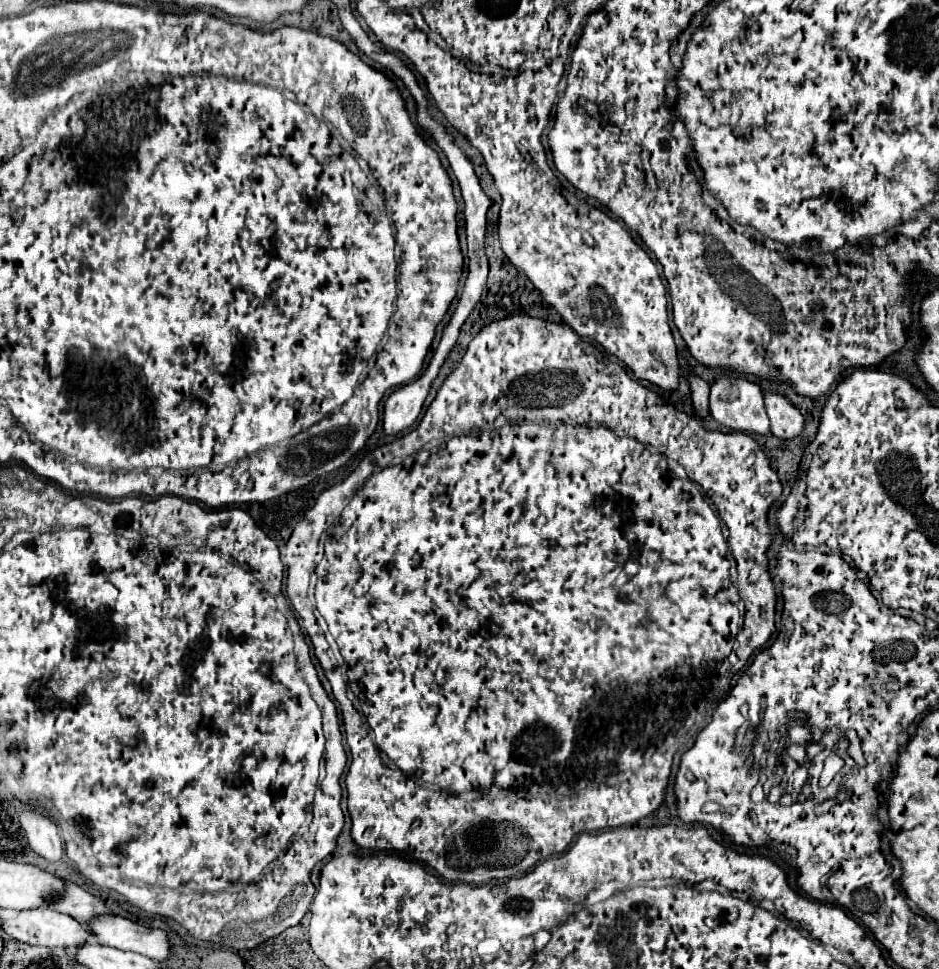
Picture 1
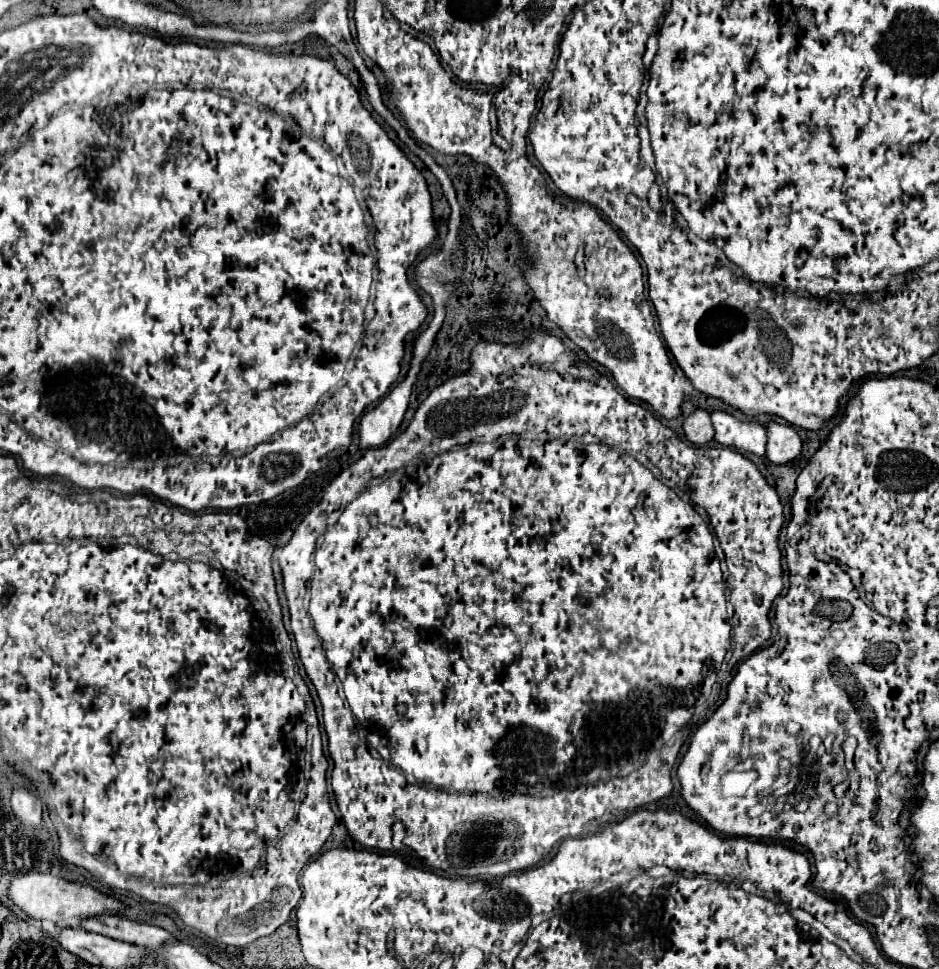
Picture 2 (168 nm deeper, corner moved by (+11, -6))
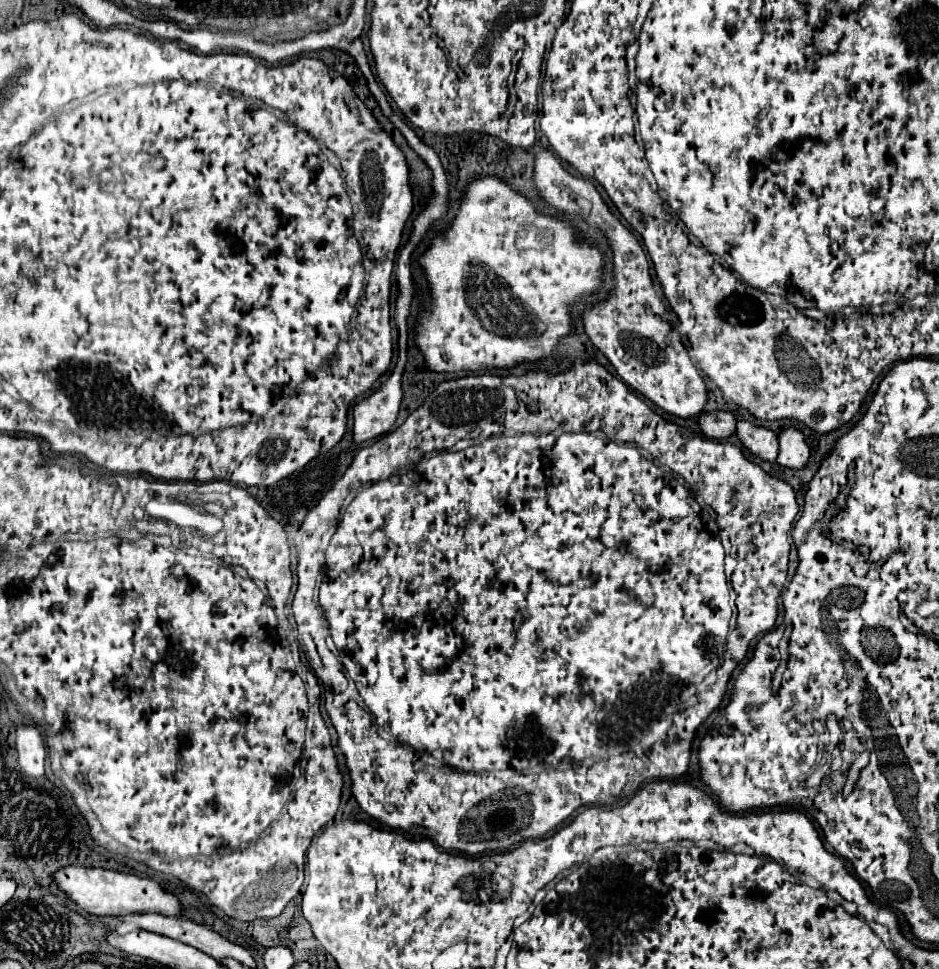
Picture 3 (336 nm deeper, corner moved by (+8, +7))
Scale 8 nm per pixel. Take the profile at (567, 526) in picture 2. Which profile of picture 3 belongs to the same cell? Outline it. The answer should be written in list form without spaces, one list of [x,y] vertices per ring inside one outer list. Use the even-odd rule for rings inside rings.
[[[575,362],[575,364],[573,364],[573,366],[571,366],[571,370],[567,370],[567,372],[551,372],[551,374],[543,374],[543,372],[527,372],[527,374],[523,374],[523,376],[495,376],[495,374],[467,374],[467,376],[461,376],[461,378],[453,378],[453,380],[447,380],[447,382],[443,382],[443,384],[439,384],[439,386],[437,386],[437,388],[435,388],[435,392],[433,392],[433,394],[431,394],[431,396],[429,396],[429,398],[427,398],[427,400],[425,400],[425,402],[423,402],[423,404],[421,404],[421,406],[419,406],[419,408],[417,408],[417,410],[415,410],[415,412],[411,412],[411,414],[409,414],[409,417],[408,417],[408,418],[407,418],[407,420],[406,420],[406,421],[405,421],[405,422],[404,422],[404,423],[403,423],[403,425],[401,425],[401,426],[400,426],[400,427],[398,427],[398,428],[395,428],[395,430],[391,430],[391,432],[387,432],[387,434],[383,434],[383,436],[381,436],[381,438],[377,438],[377,442],[373,442],[373,444],[371,444],[371,446],[365,446],[365,448],[363,448],[363,450],[359,450],[359,452],[357,452],[357,454],[355,454],[355,458],[353,458],[353,462],[351,462],[351,466],[349,466],[349,470],[347,470],[347,472],[345,472],[345,474],[343,474],[343,478],[341,478],[341,480],[339,480],[339,482],[337,482],[337,484],[335,484],[335,488],[333,488],[333,490],[331,490],[331,492],[327,492],[327,494],[325,494],[325,496],[323,496],[323,498],[321,498],[321,502],[319,502],[319,504],[317,504],[317,506],[315,506],[315,508],[313,508],[313,510],[311,510],[311,512],[309,512],[309,514],[307,514],[307,518],[305,518],[305,520],[303,520],[303,524],[301,524],[301,528],[299,528],[299,532],[297,532],[297,536],[295,536],[295,546],[297,546],[297,550],[299,550],[299,552],[297,552],[297,560],[299,560],[299,564],[297,564],[297,576],[298,576],[298,584],[297,584],[297,592],[295,592],[295,598],[293,598],[293,600],[292,600],[292,603],[291,603],[291,606],[292,606],[292,610],[293,610],[293,612],[295,612],[295,622],[297,622],[297,634],[299,634],[299,642],[303,642],[303,638],[311,638],[311,640],[313,640],[313,644],[315,644],[315,652],[317,652],[317,654],[313,654],[313,656],[311,656],[311,654],[307,654],[307,658],[309,658],[309,664],[311,664],[311,668],[313,668],[313,670],[315,670],[315,674],[317,674],[317,676],[319,676],[319,678],[321,678],[321,682],[323,682],[323,688],[325,688],[325,698],[327,698],[327,700],[325,700],[325,710],[327,710],[327,712],[329,712],[329,718],[331,718],[331,724],[333,724],[333,726],[335,726],[335,730],[337,730],[337,734],[339,734],[339,748],[341,748],[341,752],[343,752],[343,756],[345,756],[345,764],[347,764],[347,768],[349,768],[349,770],[351,770],[351,780],[353,780],[353,796],[355,796],[355,800],[357,800],[357,802],[359,802],[359,806],[361,806],[361,808],[363,808],[363,810],[365,810],[365,812],[367,812],[367,814],[369,814],[369,816],[371,816],[371,818],[375,818],[375,820],[381,820],[381,822],[383,822],[383,824],[389,824],[389,828],[395,828],[395,830],[399,830],[399,828],[401,828],[401,830],[407,830],[407,828],[413,828],[413,826],[421,826],[421,828],[425,828],[425,832],[427,832],[427,838],[429,838],[429,840],[433,840],[433,842],[435,842],[435,844],[439,844],[439,846],[441,846],[441,848],[445,848],[445,850],[455,850],[455,852],[467,852],[467,854],[481,854],[481,852],[503,852],[503,850],[505,850],[505,848],[513,848],[513,846],[517,846],[517,844],[521,844],[521,842],[523,842],[523,840],[531,840],[531,838],[541,838],[541,836],[545,836],[545,834],[547,834],[547,832],[549,832],[549,830],[553,830],[553,828],[555,828],[555,826],[559,826],[559,824],[561,824],[561,822],[565,822],[565,820],[567,820],[567,818],[569,818],[569,816],[571,816],[571,814],[573,814],[573,812],[575,812],[575,810],[579,810],[579,808],[581,808],[581,806],[613,806],[613,804],[617,804],[617,802],[619,802],[619,800],[621,800],[621,798],[625,798],[625,796],[633,796],[633,794],[635,794],[635,792],[637,792],[637,788],[639,788],[639,786],[641,786],[641,784],[643,784],[643,782],[651,782],[651,780],[663,780],[663,778],[675,778],[675,776],[681,776],[681,774],[683,774],[683,772],[685,772],[685,770],[687,770],[687,766],[689,766],[689,758],[691,758],[691,744],[693,744],[693,736],[695,736],[695,734],[697,734],[697,728],[699,728],[699,726],[701,726],[701,724],[702,724],[702,723],[703,723],[703,722],[705,722],[705,720],[707,720],[707,716],[709,716],[709,714],[711,714],[711,712],[713,712],[713,710],[715,710],[715,708],[717,708],[717,707],[718,707],[718,706],[719,706],[719,705],[720,705],[720,704],[721,704],[721,702],[723,702],[723,696],[725,696],[725,692],[727,692],[727,684],[729,684],[729,678],[731,678],[731,674],[733,674],[733,670],[735,670],[735,666],[737,666],[737,664],[739,664],[739,662],[741,662],[741,660],[743,660],[743,658],[745,658],[745,654],[747,654],[747,648],[749,648],[749,642],[751,642],[751,640],[753,640],[753,638],[757,638],[757,636],[759,636],[759,634],[763,634],[763,632],[767,632],[767,630],[771,630],[771,628],[773,628],[773,624],[775,624],[775,620],[777,620],[777,598],[779,598],[779,594],[781,594],[781,588],[783,588],[783,584],[785,584],[785,580],[787,580],[787,562],[789,562],[789,530],[791,530],[791,524],[793,524],[793,520],[795,520],[795,516],[797,516],[797,512],[799,512],[799,506],[797,506],[797,500],[795,500],[795,492],[793,492],[793,488],[791,488],[791,486],[789,486],[789,484],[787,484],[787,482],[783,482],[783,480],[779,480],[779,478],[773,478],[773,476],[769,476],[769,474],[767,474],[767,472],[763,472],[763,470],[761,470],[761,468],[759,468],[759,466],[757,466],[757,464],[753,464],[753,462],[749,462],[749,460],[747,460],[747,458],[745,458],[745,456],[743,456],[743,454],[741,454],[741,448],[739,448],[739,446],[733,446],[733,444],[725,444],[725,442],[717,442],[717,440],[709,440],[709,438],[705,438],[705,436],[703,436],[703,434],[691,434],[691,430],[689,430],[689,428],[683,428],[683,426],[679,426],[679,424],[673,424],[673,422],[667,422],[667,420],[665,420],[665,418],[661,418],[661,416],[659,416],[659,414],[655,414],[655,412],[653,412],[653,410],[651,410],[651,408],[649,408],[649,406],[647,406],[647,404],[645,404],[645,402],[643,402],[643,400],[641,400],[641,398],[639,398],[639,396],[635,396],[635,394],[633,394],[633,392],[629,392],[629,388],[627,388],[627,386],[625,386],[625,384],[623,384],[623,382],[621,382],[621,380],[619,380],[619,378],[615,378],[615,376],[611,376],[611,374],[609,374],[609,372],[607,372],[607,370],[605,370],[605,368],[603,368],[603,366],[601,366],[601,364],[597,364],[597,362]],[[415,426],[422,426],[422,428],[415,428]],[[557,428],[563,428],[563,430],[565,430],[565,432],[571,432],[571,434],[561,434],[561,436],[553,436],[553,434],[551,434],[551,432],[555,432],[555,430],[557,430]],[[573,428],[575,428],[575,430],[573,430]],[[421,430],[423,430],[423,432],[421,432]],[[523,432],[525,432],[525,434],[523,434]],[[575,432],[579,432],[579,434],[575,434]],[[583,432],[587,432],[587,434],[583,434]],[[499,434],[521,434],[521,436],[511,436],[511,438],[505,438],[505,436],[501,436],[501,438],[489,438],[489,436],[499,436]],[[533,434],[541,434],[541,436],[533,436]],[[467,438],[471,438],[471,440],[475,440],[475,438],[489,438],[489,440],[483,440],[483,442],[477,442],[477,444],[473,444],[473,446],[469,446],[469,448],[465,448],[465,450],[461,450],[461,452],[441,452],[441,450],[449,450],[449,448],[451,448],[451,446],[453,446],[453,444],[457,444],[457,442],[459,442],[459,440],[467,440]],[[637,448],[639,448],[639,450],[637,450]],[[429,452],[439,452],[439,454],[433,454],[433,456],[431,456],[431,458],[425,458],[425,460],[421,460],[421,458],[423,458],[423,456],[425,456],[425,454],[429,454]],[[419,460],[421,460],[421,462],[419,462]],[[411,466],[413,466],[413,468],[411,468]],[[405,468],[407,468],[407,470],[409,470],[409,468],[411,468],[411,470],[409,470],[409,472],[405,472],[405,474],[401,474],[401,476],[393,476],[393,478],[389,478],[389,477],[390,477],[390,476],[392,476],[392,475],[394,475],[394,474],[399,474],[399,472],[401,472],[401,470],[405,470]],[[674,474],[677,474],[677,478],[676,478],[676,479],[675,479],[675,478],[674,478]],[[678,476],[679,476],[679,477],[678,477]],[[388,478],[389,478],[389,480],[383,480],[383,479],[388,479]],[[377,480],[379,480],[379,482],[377,482]],[[373,482],[375,482],[375,484],[373,484]],[[369,484],[371,484],[371,486],[369,486]],[[365,486],[369,486],[369,488],[367,488],[367,490],[363,490],[363,488],[365,488]],[[355,494],[357,494],[357,496],[355,496]],[[577,512],[579,512],[579,514],[577,514]],[[709,515],[711,515],[711,516],[709,516]],[[457,518],[459,518],[459,520],[457,520]],[[713,521],[714,521],[714,522],[713,522]],[[715,522],[716,522],[716,524],[715,524]],[[443,524],[445,524],[445,526],[443,526]],[[335,526],[336,526],[336,527],[335,527]],[[717,526],[718,526],[718,533],[719,533],[719,531],[720,531],[720,530],[725,530],[725,531],[726,531],[726,532],[727,532],[727,534],[728,534],[728,536],[729,536],[729,540],[731,540],[731,544],[732,544],[732,545],[733,545],[733,546],[735,546],[735,550],[737,550],[737,548],[741,548],[741,556],[737,556],[737,560],[739,560],[739,562],[738,562],[738,564],[737,564],[737,566],[736,566],[736,569],[735,569],[735,571],[734,571],[734,572],[733,572],[733,574],[732,574],[732,575],[731,575],[731,577],[730,577],[730,580],[728,580],[728,581],[729,581],[729,583],[730,583],[730,584],[731,584],[731,587],[732,587],[732,588],[733,588],[733,590],[734,590],[734,591],[735,591],[735,593],[736,593],[736,595],[737,595],[737,598],[736,598],[736,601],[735,601],[735,604],[736,604],[736,607],[737,607],[737,612],[739,612],[739,614],[737,614],[737,626],[735,626],[735,630],[733,630],[733,631],[732,631],[732,632],[730,632],[730,633],[729,633],[729,634],[728,634],[728,636],[727,636],[727,628],[729,628],[729,618],[731,618],[731,606],[729,606],[729,584],[727,584],[727,580],[725,580],[725,572],[723,572],[723,556],[725,556],[725,554],[723,554],[723,546],[721,546],[721,540],[719,540],[719,534],[717,534]],[[739,526],[743,526],[743,530],[739,530]],[[745,526],[747,526],[747,528],[745,528]],[[333,532],[335,532],[335,534],[333,534]],[[331,534],[333,534],[333,538],[331,538]],[[329,540],[331,540],[331,544],[329,544]],[[327,546],[329,546],[329,548],[327,548]],[[325,550],[326,550],[326,552],[325,552]],[[323,558],[325,558],[325,562],[323,562]],[[323,564],[324,564],[324,565],[323,565]],[[681,590],[683,590],[683,592],[681,592]],[[317,603],[318,603],[318,604],[317,604]],[[319,604],[321,604],[321,606],[319,606]],[[323,612],[325,612],[325,614],[323,614]],[[325,618],[327,618],[327,620],[325,620]],[[327,624],[328,624],[328,625],[327,625]],[[329,632],[331,632],[331,636],[333,636],[333,640],[335,640],[335,644],[337,644],[337,648],[339,648],[339,652],[341,652],[341,660],[339,660],[339,658],[337,658],[337,656],[335,656],[335,654],[333,654],[333,652],[329,652],[329,648],[327,648],[327,644],[325,644],[325,638],[327,638],[327,634],[329,634]],[[725,640],[727,640],[727,652],[725,652],[725,655],[724,655],[724,656],[723,656],[723,660],[721,660],[721,664],[720,664],[720,665],[719,665],[719,654],[723,654],[723,646],[725,646]],[[341,662],[343,662],[343,664],[345,664],[345,668],[347,668],[347,672],[349,672],[349,676],[351,676],[351,678],[353,678],[353,680],[355,680],[355,684],[357,684],[357,690],[359,690],[359,694],[361,694],[361,698],[363,698],[363,702],[365,702],[365,704],[367,704],[367,708],[369,708],[369,710],[371,710],[371,712],[369,712],[369,710],[365,710],[365,708],[361,708],[361,706],[357,706],[357,702],[353,702],[353,706],[349,706],[349,702],[347,702],[347,700],[341,700],[341,696],[343,696],[343,692],[345,692],[345,690],[347,690],[347,676],[345,676],[345,672],[343,672],[343,664],[341,664]],[[715,666],[718,666],[718,668],[717,668],[717,680],[715,680],[715,682],[713,682],[713,684],[711,684],[711,686],[709,686],[709,690],[705,690],[705,692],[699,692],[699,694],[697,694],[697,688],[699,688],[699,684],[701,684],[701,682],[703,682],[703,680],[705,680],[705,678],[707,678],[707,676],[709,676],[709,674],[711,674],[711,672],[713,672],[713,670],[715,670]],[[655,690],[671,690],[671,692],[669,692],[669,702],[667,702],[667,696],[663,696],[663,692],[661,692],[661,696],[655,696]],[[695,694],[697,694],[697,702],[695,702],[695,704],[693,704],[693,706],[689,706],[689,704],[691,704],[691,702],[693,702],[693,700],[691,700],[691,698],[695,698]],[[679,704],[681,704],[681,706],[687,706],[687,708],[679,708],[679,710],[677,710],[677,706],[679,706]],[[371,714],[373,714],[373,716],[375,716],[375,720],[377,720],[377,724],[379,724],[379,726],[381,726],[381,728],[385,728],[385,730],[387,730],[387,732],[391,732],[391,734],[393,734],[393,736],[395,736],[395,738],[383,738],[383,736],[381,736],[381,734],[379,734],[379,730],[377,730],[377,724],[375,724],[375,720],[373,720],[373,716],[371,716]],[[397,740],[399,740],[399,742],[397,742]],[[409,748],[411,748],[411,750],[409,750]],[[413,750],[415,750],[415,752],[413,752]],[[623,750],[627,750],[627,752],[623,752]],[[631,752],[633,752],[633,754],[631,754]],[[419,756],[425,756],[425,760],[423,760],[423,758],[419,758]],[[611,756],[615,756],[615,758],[611,758]],[[411,758],[415,758],[415,768],[413,768],[413,764],[411,764]],[[607,758],[609,758],[609,760],[607,760]],[[605,760],[607,760],[607,762],[605,762]],[[635,760],[637,760],[637,766],[633,766],[633,770],[631,770],[631,762],[635,762]],[[585,762],[587,762],[587,764],[591,764],[591,762],[595,762],[595,764],[591,764],[591,766],[573,766],[573,764],[585,764]],[[537,766],[565,766],[565,768],[545,768],[545,770],[541,770],[541,772],[537,772]],[[525,772],[537,772],[537,774],[525,774]],[[521,774],[523,774],[523,778],[517,778],[517,776],[521,776]],[[529,788],[531,788],[531,790],[529,790]]]

